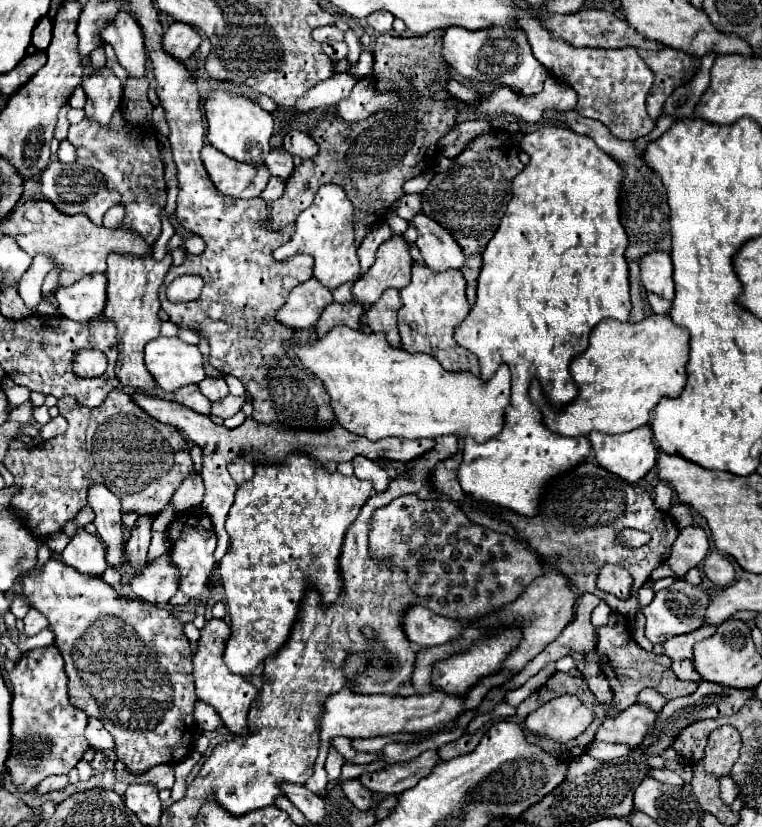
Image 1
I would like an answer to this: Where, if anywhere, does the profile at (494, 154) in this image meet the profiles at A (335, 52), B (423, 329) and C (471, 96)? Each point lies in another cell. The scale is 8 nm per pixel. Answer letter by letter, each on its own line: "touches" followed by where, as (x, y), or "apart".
A: apart
B: touches (465, 287)
C: apart

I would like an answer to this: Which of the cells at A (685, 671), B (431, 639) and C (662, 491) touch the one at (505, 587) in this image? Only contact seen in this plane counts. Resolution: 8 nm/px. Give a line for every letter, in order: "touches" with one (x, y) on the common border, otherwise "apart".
A: apart
B: touches (439, 614)
C: apart

